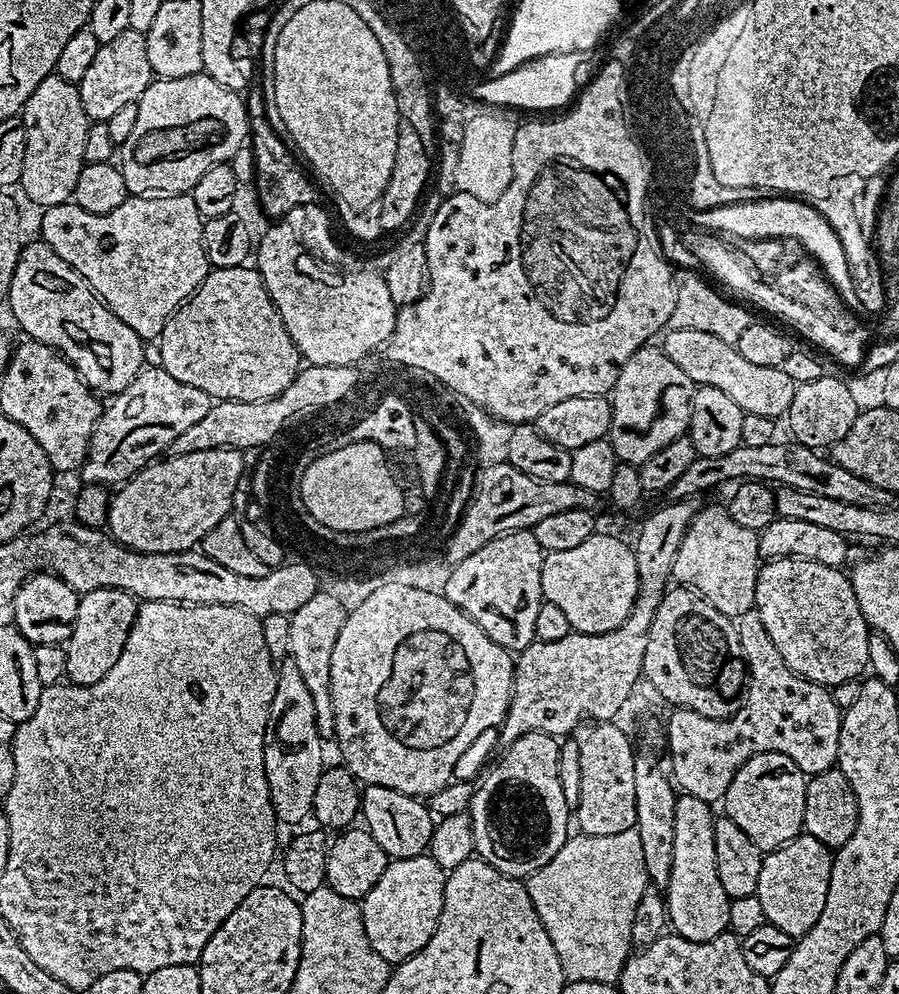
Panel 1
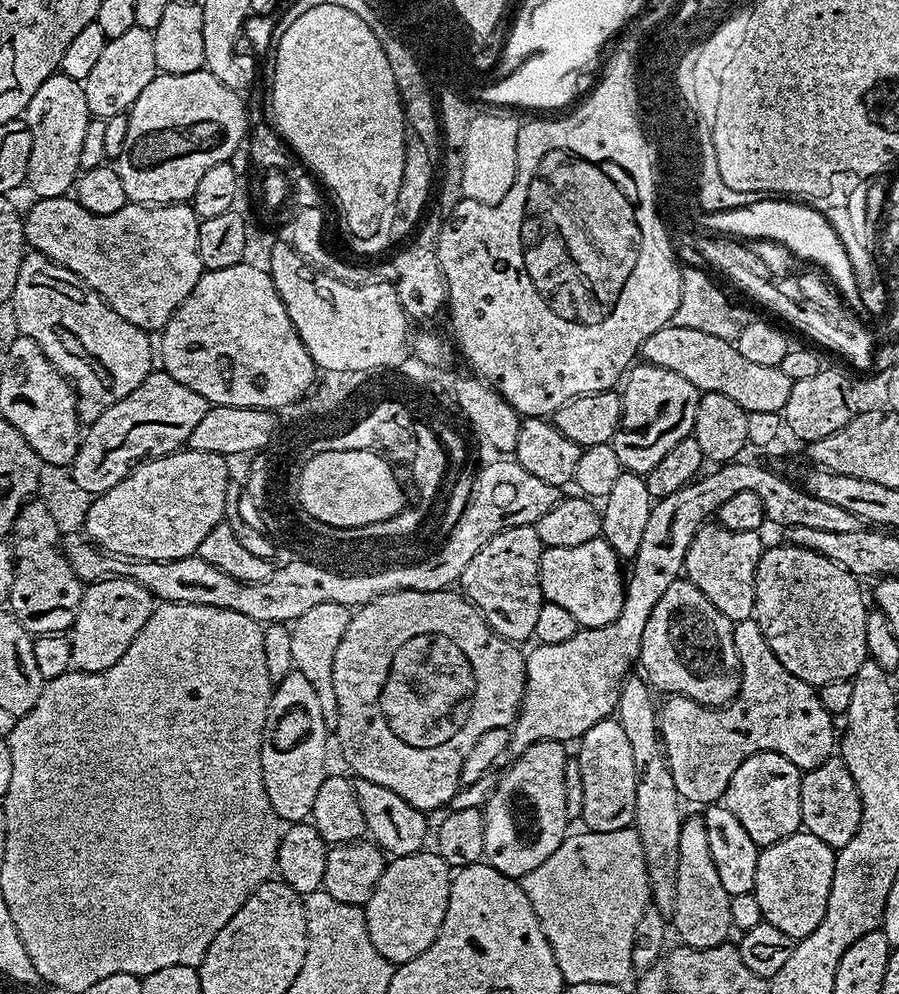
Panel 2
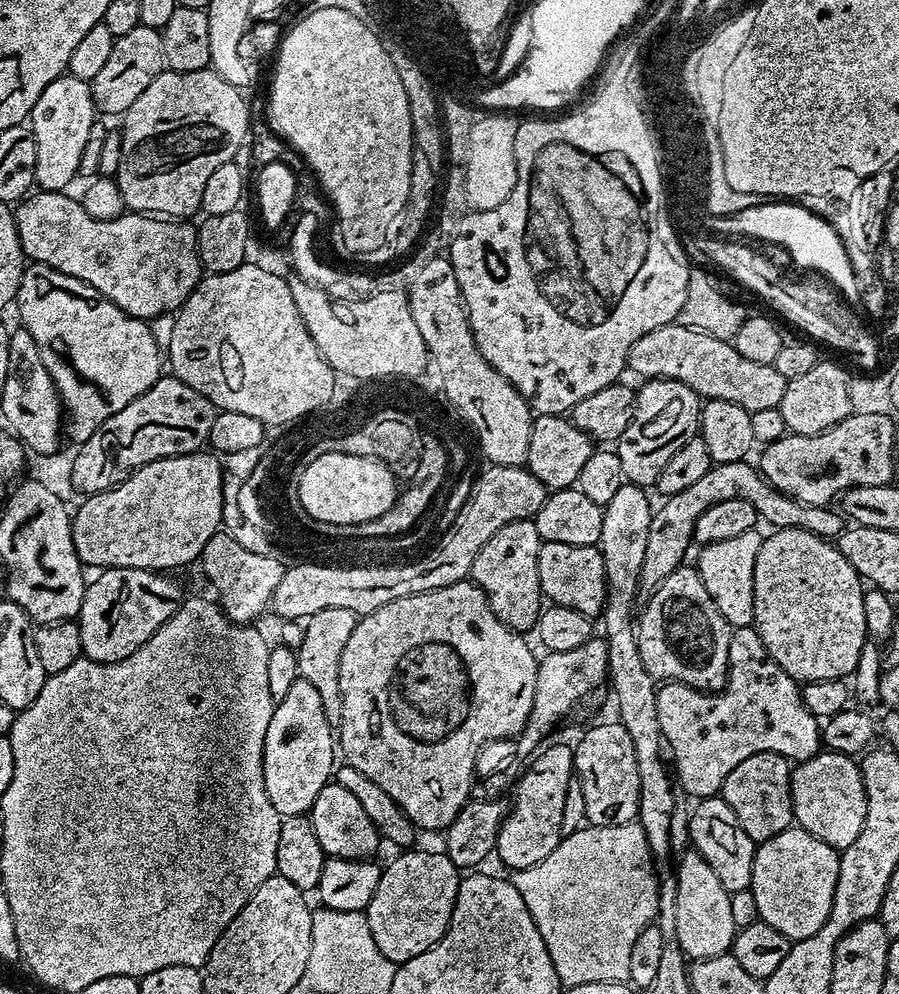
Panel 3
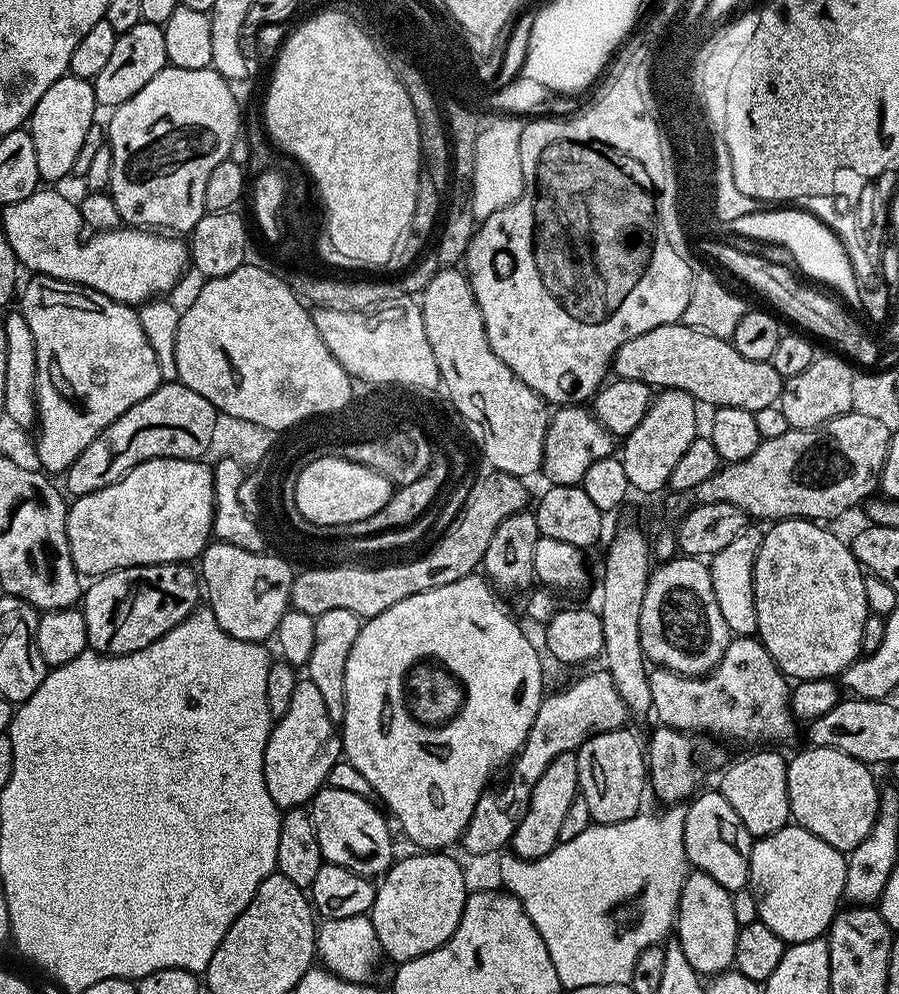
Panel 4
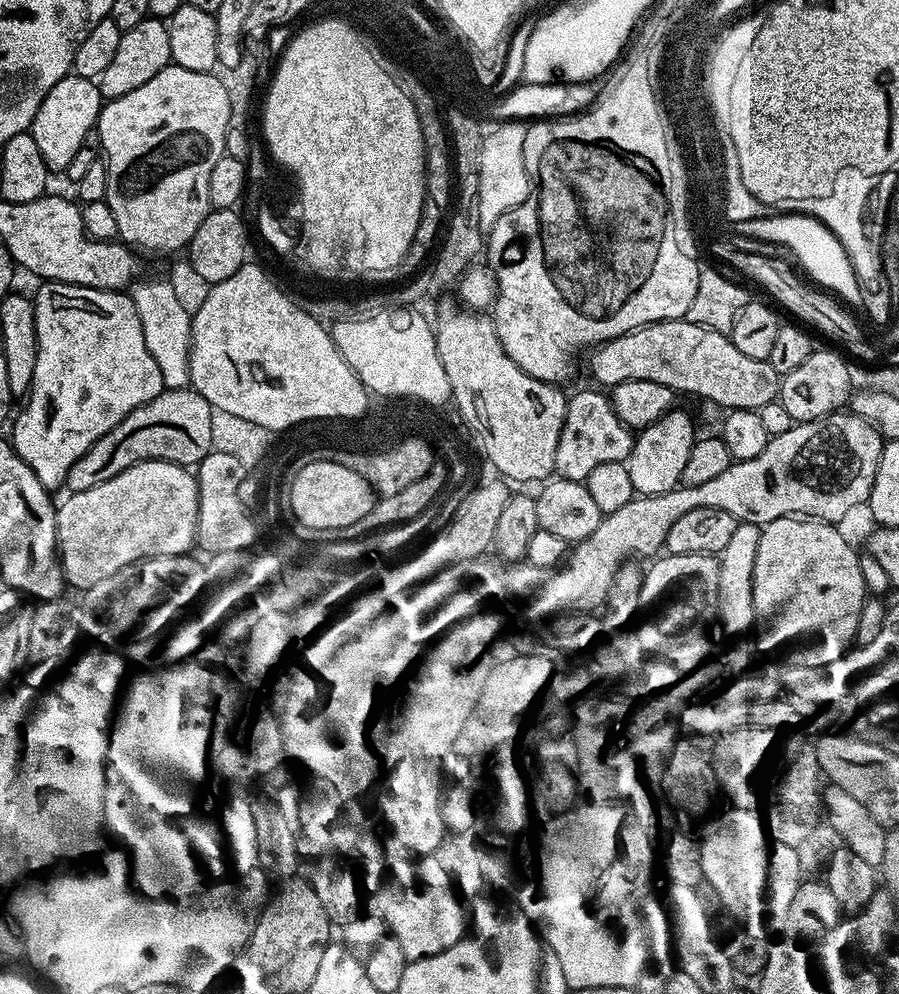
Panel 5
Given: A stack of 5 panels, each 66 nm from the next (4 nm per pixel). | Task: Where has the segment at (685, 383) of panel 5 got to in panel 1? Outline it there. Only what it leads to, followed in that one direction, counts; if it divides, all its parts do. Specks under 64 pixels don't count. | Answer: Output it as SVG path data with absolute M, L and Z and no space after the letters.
M672 328L665 331L663 336L662 347L670 362L676 363L693 385L722 390L722 394L738 402L743 412L780 418L787 413L790 402L794 402L794 378L780 368L746 362L734 344L722 342L722 338L714 338L714 334L706 334L702 330Z

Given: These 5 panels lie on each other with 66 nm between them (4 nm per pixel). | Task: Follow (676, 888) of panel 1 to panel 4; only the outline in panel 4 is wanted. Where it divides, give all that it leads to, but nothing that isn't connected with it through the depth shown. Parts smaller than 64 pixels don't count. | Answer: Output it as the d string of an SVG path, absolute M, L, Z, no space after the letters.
M689 871L680 891L680 901L676 907L675 939L682 946L682 954L690 961L690 966L701 977L711 978L718 972L729 971L736 959L736 939L742 925L735 921L732 893L721 884L714 882L710 874Z

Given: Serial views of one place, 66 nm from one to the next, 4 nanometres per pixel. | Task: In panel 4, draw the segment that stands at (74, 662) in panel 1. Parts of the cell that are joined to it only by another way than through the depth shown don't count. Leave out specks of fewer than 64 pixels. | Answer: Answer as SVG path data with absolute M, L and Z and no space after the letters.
M191 563L143 564L137 568L119 568L117 572L107 572L105 576L93 579L92 584L83 589L82 611L86 618L88 647L101 656L129 656L170 630L174 630L196 611L202 600L202 581L197 569Z

